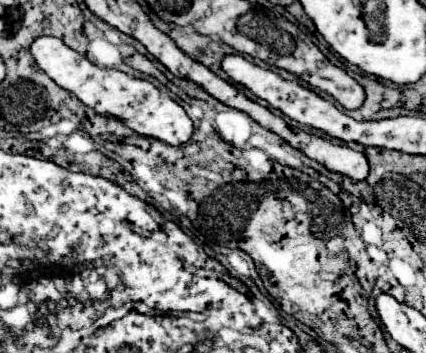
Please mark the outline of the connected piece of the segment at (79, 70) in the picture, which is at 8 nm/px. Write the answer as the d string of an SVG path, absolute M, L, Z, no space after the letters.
M41 36L31 44L31 52L39 68L61 88L75 94L85 106L93 108L101 116L115 116L123 120L131 130L163 140L171 146L181 146L193 136L193 122L173 98L161 94L151 82L129 78L113 68L99 68L83 54L71 50L63 40L53 36Z

